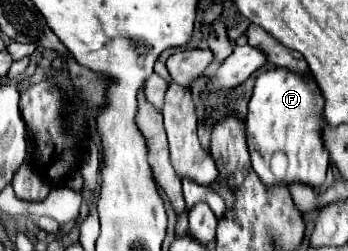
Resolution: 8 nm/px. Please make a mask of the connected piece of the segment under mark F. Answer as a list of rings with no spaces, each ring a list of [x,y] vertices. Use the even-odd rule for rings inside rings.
[[[276,67],[276,69],[270,69],[270,71],[260,73],[256,78],[254,93],[252,93],[252,99],[250,99],[250,103],[248,103],[246,135],[248,135],[248,149],[250,149],[250,157],[252,157],[252,167],[254,167],[254,171],[258,173],[258,177],[264,181],[264,185],[276,185],[276,183],[290,185],[290,183],[298,181],[298,183],[304,183],[304,185],[310,185],[310,187],[320,187],[320,185],[326,181],[326,171],[328,171],[328,163],[330,163],[330,159],[328,159],[328,151],[326,151],[326,147],[324,147],[324,143],[322,143],[322,137],[320,137],[320,127],[322,127],[322,125],[320,125],[320,115],[322,115],[322,107],[324,107],[324,99],[322,99],[322,95],[320,95],[318,87],[316,87],[314,83],[304,81],[302,77],[296,77],[296,73],[292,73],[292,71],[288,71],[288,69],[280,69],[280,67]],[[280,154],[286,156],[287,167],[285,171],[278,171],[284,173],[274,174],[272,173],[272,169],[270,169],[270,159],[272,159],[273,156],[279,156]]]

